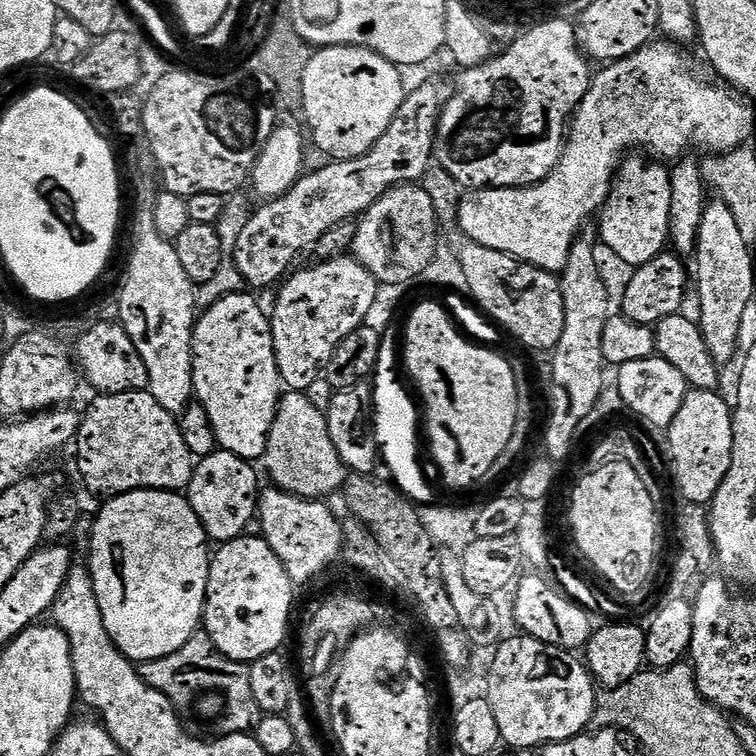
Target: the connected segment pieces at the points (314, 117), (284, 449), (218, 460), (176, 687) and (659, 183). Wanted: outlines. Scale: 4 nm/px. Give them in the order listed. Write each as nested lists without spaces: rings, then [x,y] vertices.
[[[334,46],[313,51],[310,62],[306,66],[306,74],[302,78],[302,98],[306,112],[306,128],[312,131],[312,140],[325,152],[325,157],[332,160],[349,160],[358,158],[386,134],[390,122],[394,122],[394,114],[402,106],[406,95],[404,80],[400,77],[401,69],[382,58],[377,52],[358,46]]]
[[[291,390],[280,397],[262,457],[263,464],[275,487],[304,500],[323,501],[328,498],[324,496],[339,493],[346,479],[344,463],[338,458],[338,450],[334,450],[334,441],[330,438],[326,413],[315,408],[305,393]]]
[[[223,450],[210,453],[193,467],[186,499],[192,505],[194,514],[198,514],[209,541],[235,540],[249,531],[248,523],[251,520],[253,523],[257,519],[262,483],[252,468],[255,467],[249,461]]]
[[[197,630],[186,642],[186,646],[178,646],[174,654],[166,654],[166,658],[150,660],[139,665],[140,676],[150,687],[166,694],[185,721],[201,720],[213,728],[213,733],[220,736],[233,736],[239,732],[251,733],[257,726],[262,715],[258,702],[254,702],[254,690],[250,690],[249,665],[239,664],[236,660],[226,658],[214,646],[207,632]]]
[[[629,155],[617,168],[612,189],[608,191],[604,207],[598,213],[598,240],[610,246],[624,262],[638,269],[650,262],[650,258],[665,251],[670,240],[669,226],[669,169],[647,155]]]

